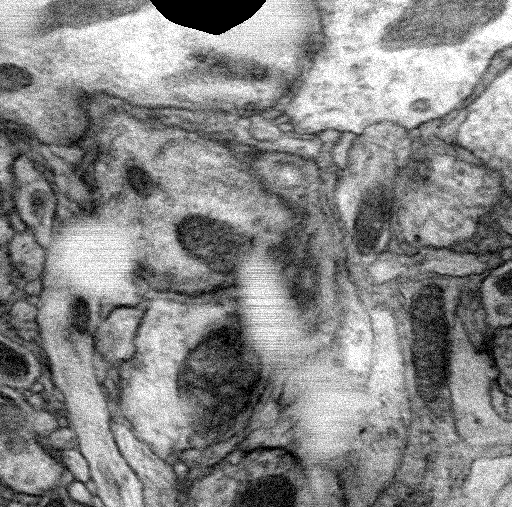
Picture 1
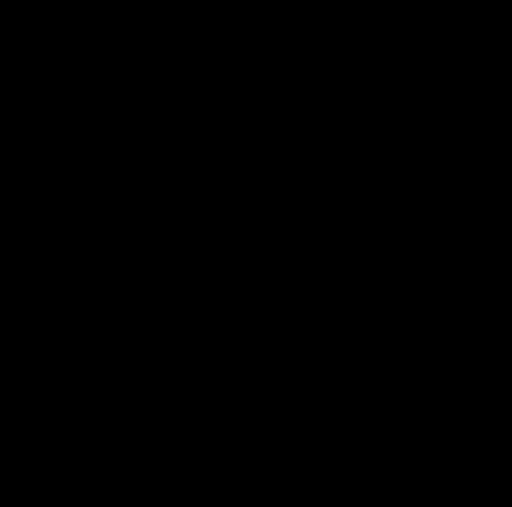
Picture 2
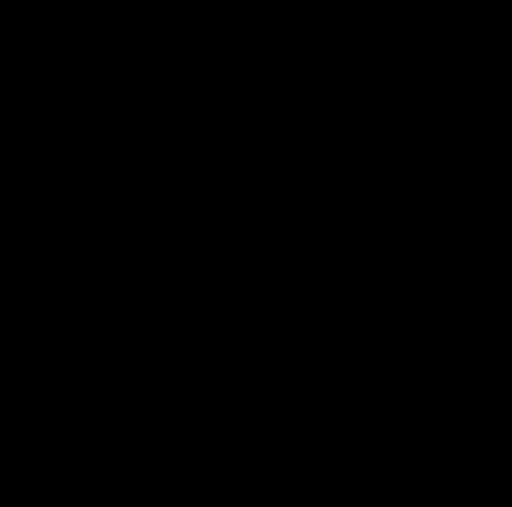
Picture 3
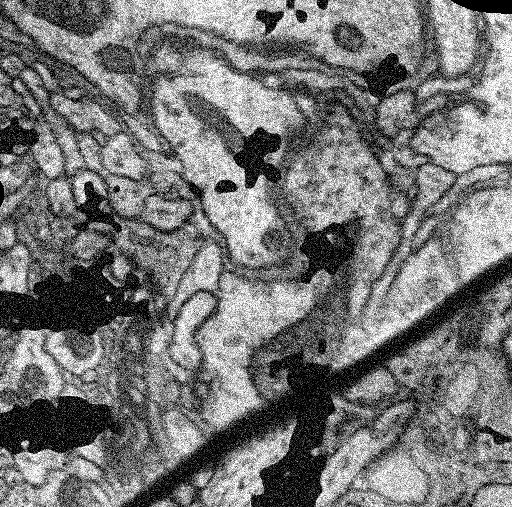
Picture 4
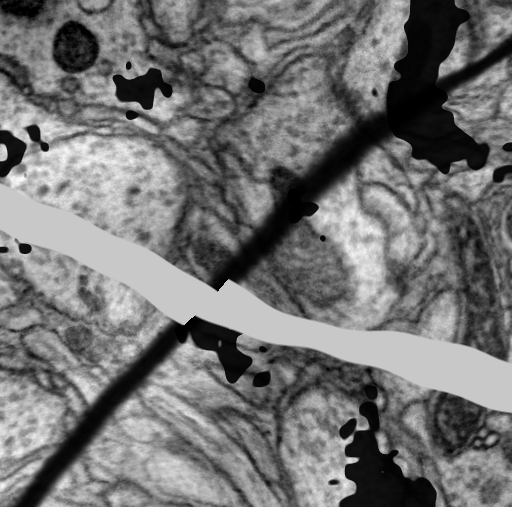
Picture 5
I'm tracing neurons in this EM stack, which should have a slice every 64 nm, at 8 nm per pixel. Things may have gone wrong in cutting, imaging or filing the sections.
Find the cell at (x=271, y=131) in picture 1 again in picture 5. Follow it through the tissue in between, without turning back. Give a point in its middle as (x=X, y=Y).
(x=227, y=70)

